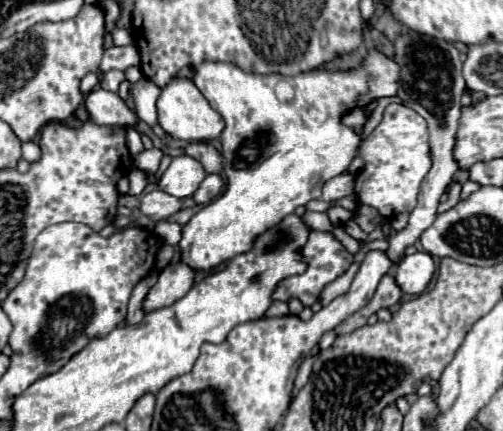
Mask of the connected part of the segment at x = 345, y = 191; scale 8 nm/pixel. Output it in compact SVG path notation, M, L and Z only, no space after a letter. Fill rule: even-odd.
M343 173L341 177L333 177L323 187L323 201L337 201L354 194L355 176Z

